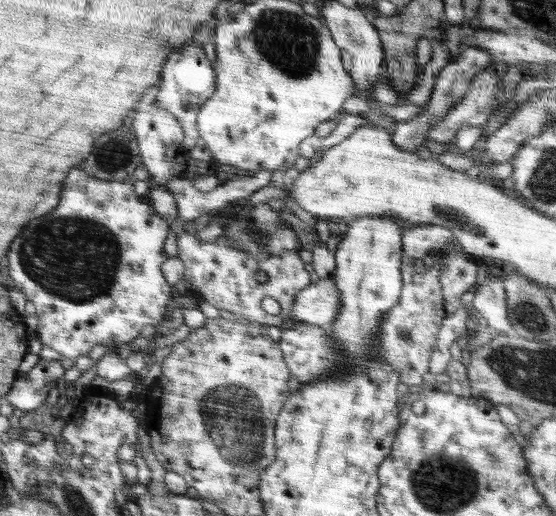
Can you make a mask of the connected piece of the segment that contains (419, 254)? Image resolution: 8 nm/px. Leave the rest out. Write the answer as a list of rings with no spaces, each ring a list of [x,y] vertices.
[[[416,225],[402,233],[403,264],[412,265],[416,258],[424,258],[432,250],[454,247],[456,236],[449,228],[438,225]]]

